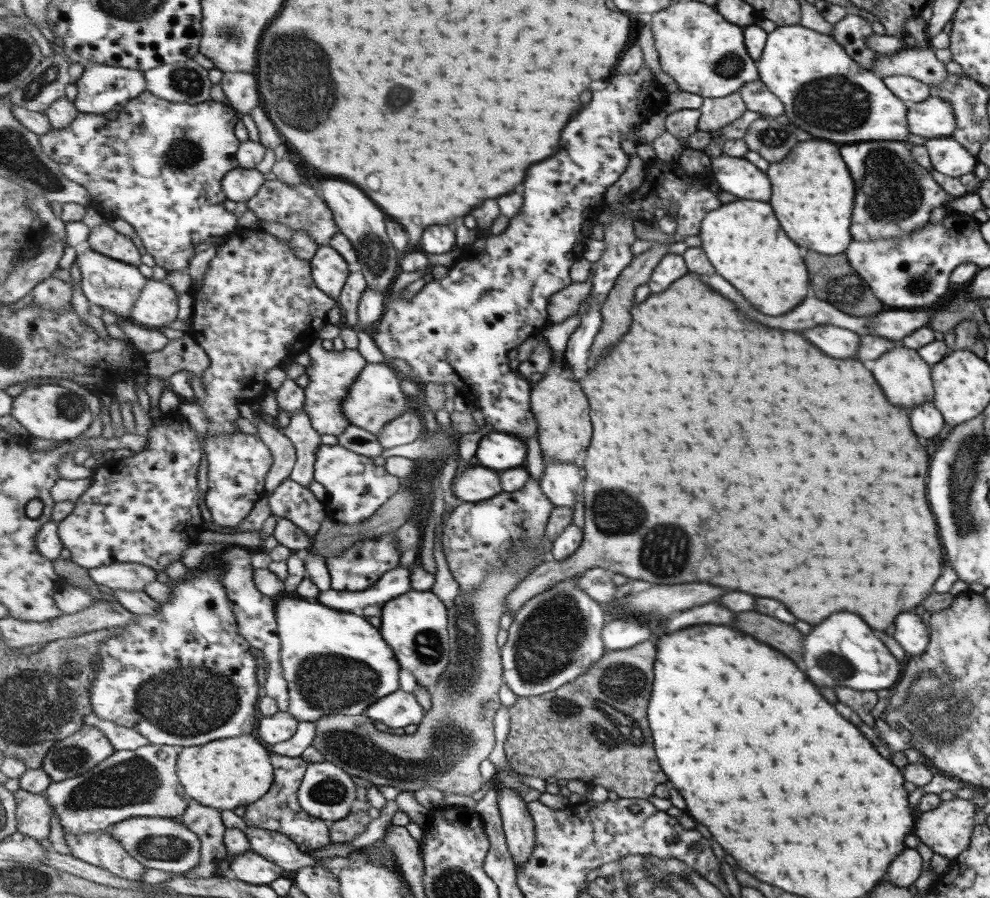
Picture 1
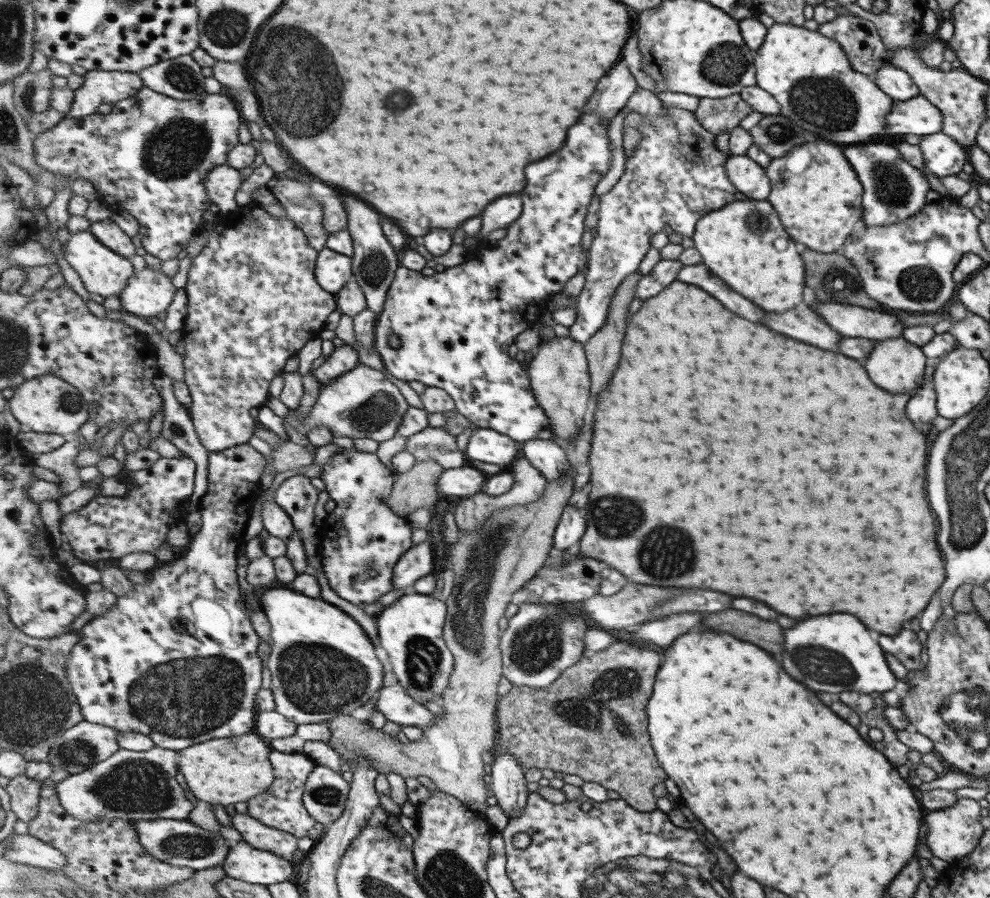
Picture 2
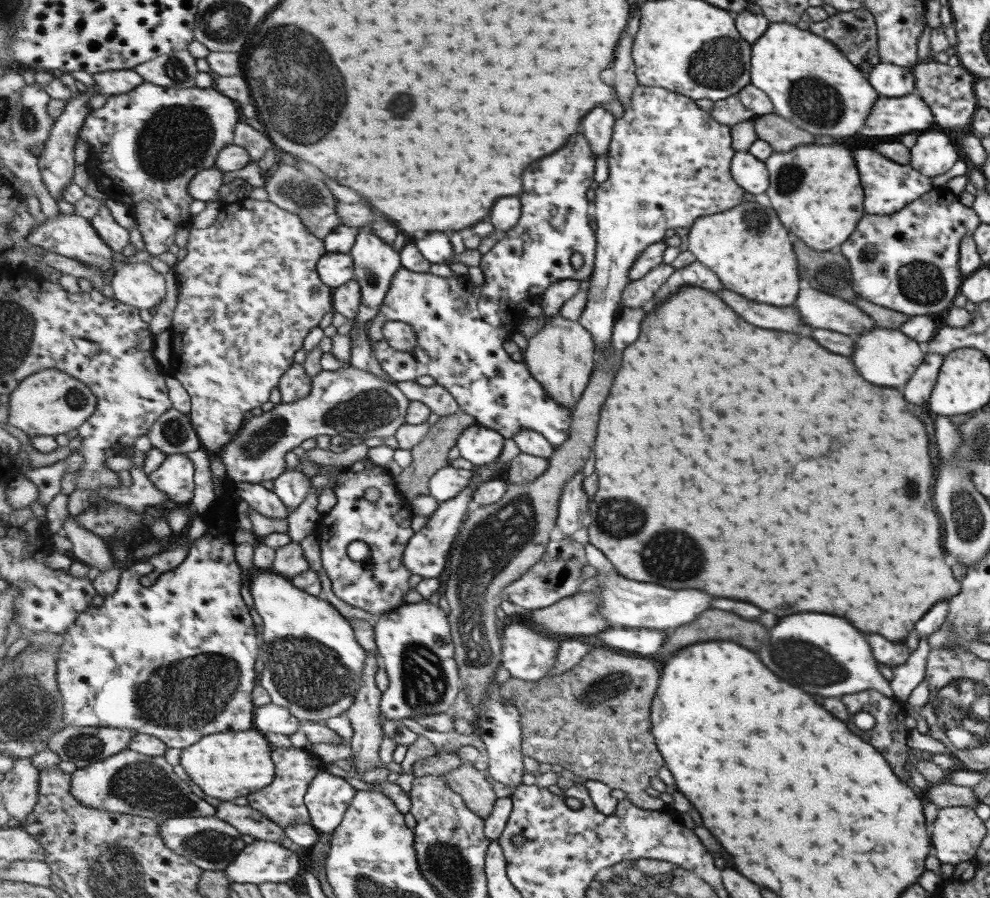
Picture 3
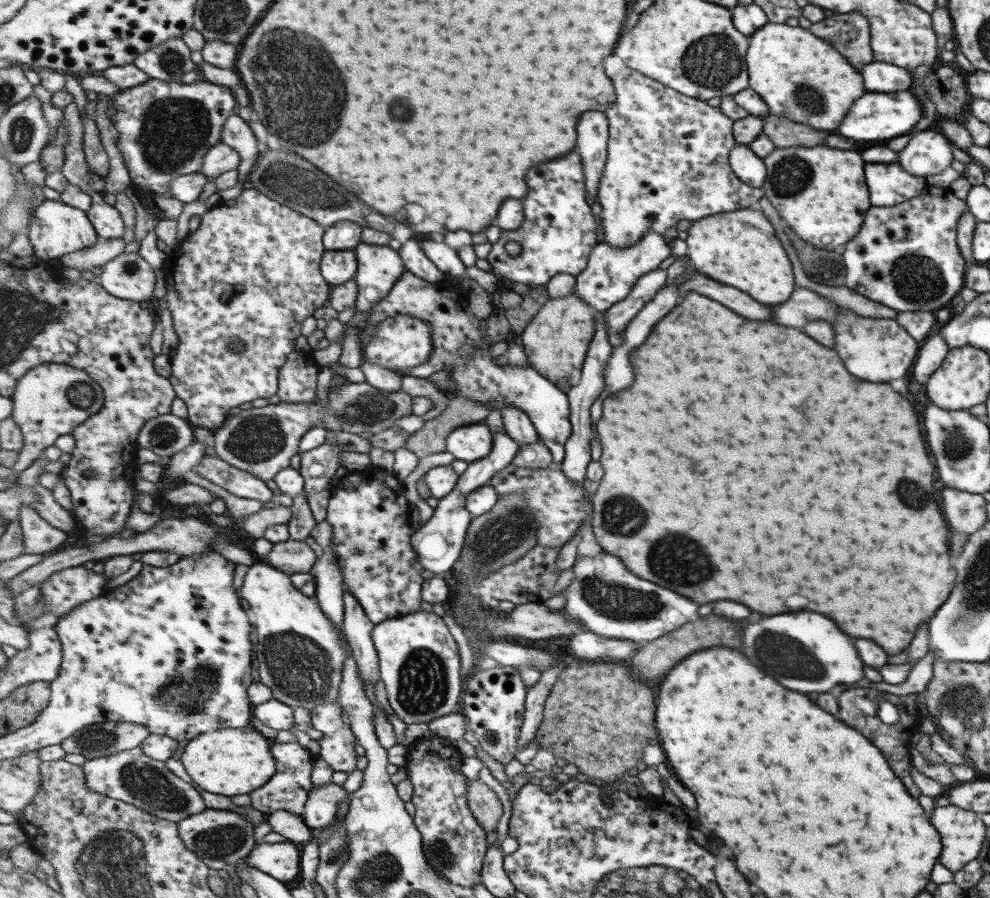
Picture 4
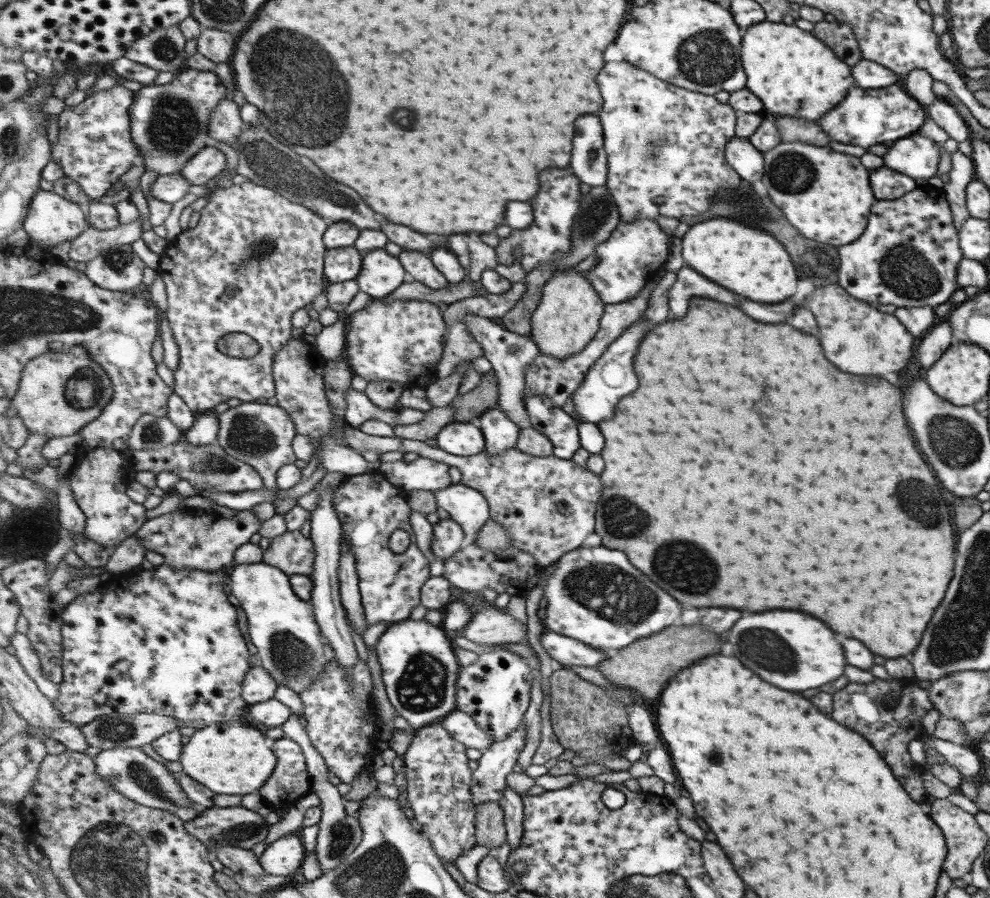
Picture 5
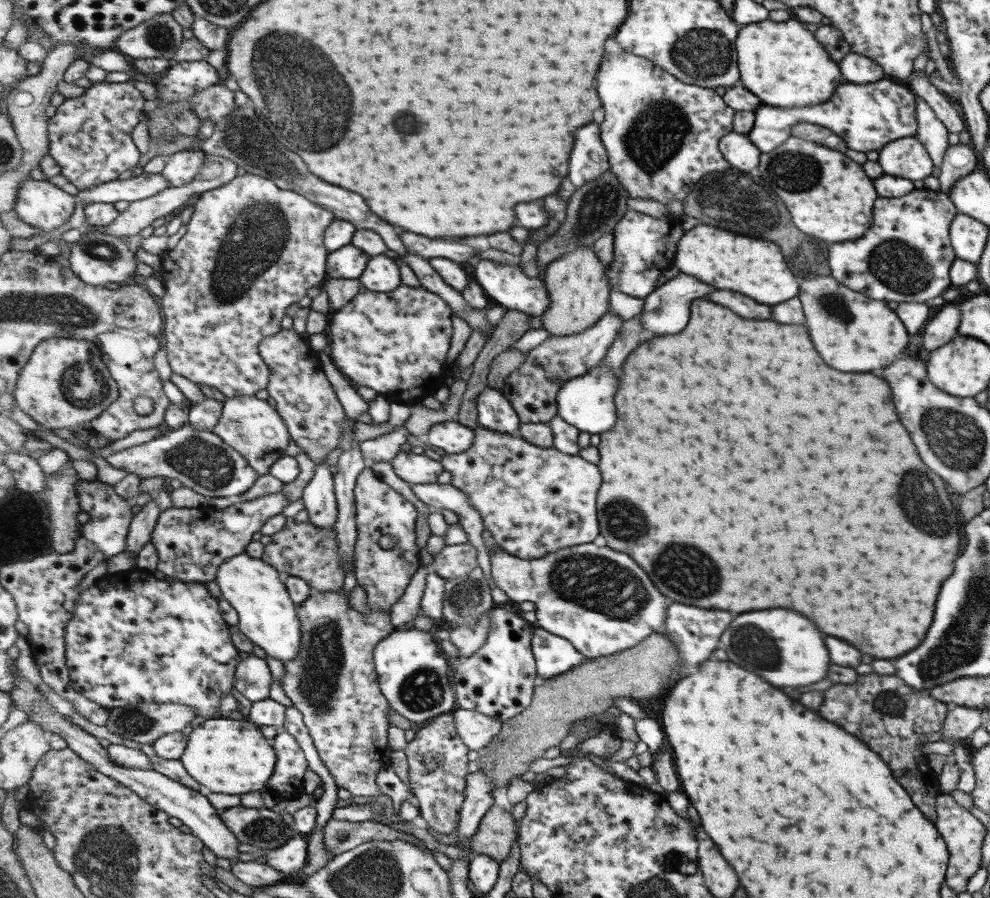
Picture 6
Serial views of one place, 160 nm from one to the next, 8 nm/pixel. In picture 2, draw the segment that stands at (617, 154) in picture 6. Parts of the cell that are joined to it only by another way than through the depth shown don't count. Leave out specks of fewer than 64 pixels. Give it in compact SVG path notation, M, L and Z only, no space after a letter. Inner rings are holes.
M664 106L666 115L645 116L638 129L644 134L642 143L631 158L625 162L623 176L612 190L600 197L599 221L594 230L593 241L588 253L586 285L578 296L578 317L570 326L570 336L577 342L587 344L607 325L611 305L615 300L616 290L621 283L640 270L640 264L648 256L651 247L651 236L665 230L669 226L682 237L695 235L698 222L706 214L721 210L729 203L735 202L737 187L729 179L725 169L731 154L725 154L716 148L716 134L701 126L694 111L683 110L676 106Z

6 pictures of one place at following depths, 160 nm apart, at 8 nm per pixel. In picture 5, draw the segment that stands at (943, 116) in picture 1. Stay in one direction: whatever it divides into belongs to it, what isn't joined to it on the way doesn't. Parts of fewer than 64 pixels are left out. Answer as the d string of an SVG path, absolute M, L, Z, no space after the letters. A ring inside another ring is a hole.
M890 84L879 90L877 88L871 88L871 90L851 88L849 94L833 110L829 110L829 114L825 114L821 118L821 122L817 122L817 124L829 138L833 138L837 142L869 148L873 144L893 142L897 138L903 138L903 136L915 132L921 126L924 117L924 106L909 93L901 90L899 86Z

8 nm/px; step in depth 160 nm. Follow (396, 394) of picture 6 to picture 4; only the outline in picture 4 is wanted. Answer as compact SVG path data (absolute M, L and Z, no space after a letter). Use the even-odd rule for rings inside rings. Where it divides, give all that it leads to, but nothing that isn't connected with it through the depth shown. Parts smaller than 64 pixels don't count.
M409 315L389 317L378 324L377 330L369 331L363 327L362 343L365 360L405 374L407 369L422 365L431 358L434 345L432 324Z

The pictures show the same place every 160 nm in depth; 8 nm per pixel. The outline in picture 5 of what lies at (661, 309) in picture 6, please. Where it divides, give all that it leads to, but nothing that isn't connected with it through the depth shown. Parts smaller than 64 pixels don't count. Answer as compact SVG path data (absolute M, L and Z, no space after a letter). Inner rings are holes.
M685 266L685 268L681 268L677 284L671 290L671 314L677 318L683 318L689 310L691 296L709 296L711 300L719 300L719 302L725 302L731 306L739 306L739 302L741 302L741 298L735 292L711 282L703 274Z

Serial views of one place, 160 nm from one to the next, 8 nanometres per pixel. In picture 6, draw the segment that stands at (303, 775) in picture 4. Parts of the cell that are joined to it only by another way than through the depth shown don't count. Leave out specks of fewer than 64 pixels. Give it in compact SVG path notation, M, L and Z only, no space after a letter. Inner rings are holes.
M288 731L277 734L273 740L278 754L277 774L273 774L273 782L269 782L269 786L280 798L299 798L305 794L305 774L310 768L305 751Z

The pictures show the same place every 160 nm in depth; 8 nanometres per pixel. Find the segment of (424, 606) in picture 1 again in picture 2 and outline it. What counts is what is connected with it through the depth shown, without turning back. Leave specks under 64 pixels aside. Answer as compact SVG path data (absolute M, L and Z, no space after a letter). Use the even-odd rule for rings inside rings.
M409 591L385 608L377 620L381 646L387 651L398 683L411 698L425 706L437 697L443 699L454 672L454 655L444 639L447 616L446 601L438 596Z

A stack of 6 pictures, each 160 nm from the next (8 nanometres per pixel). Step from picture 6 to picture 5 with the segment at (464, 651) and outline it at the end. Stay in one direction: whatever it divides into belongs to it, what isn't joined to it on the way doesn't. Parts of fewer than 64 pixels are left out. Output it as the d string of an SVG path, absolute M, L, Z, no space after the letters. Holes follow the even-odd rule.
M489 606L477 613L461 634L479 643L479 646L523 643L527 638L527 624L519 622L507 611Z

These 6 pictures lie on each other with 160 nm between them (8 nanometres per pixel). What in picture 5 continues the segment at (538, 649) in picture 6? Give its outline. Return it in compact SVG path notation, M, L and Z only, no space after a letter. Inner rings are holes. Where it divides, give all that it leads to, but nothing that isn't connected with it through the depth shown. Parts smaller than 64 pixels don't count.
M544 630L542 633L541 646L552 662L556 662L562 668L573 668L573 666L597 668L611 656L607 651L591 648L586 642L581 642L572 636L549 630Z

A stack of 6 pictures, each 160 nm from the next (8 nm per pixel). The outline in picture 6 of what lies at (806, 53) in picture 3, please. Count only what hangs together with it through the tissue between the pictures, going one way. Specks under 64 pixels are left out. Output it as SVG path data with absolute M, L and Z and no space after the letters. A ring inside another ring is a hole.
M793 17L782 22L757 22L745 26L740 34L737 52L741 58L741 81L751 94L761 98L763 105L791 108L821 104L843 82L838 64L829 60L813 34Z

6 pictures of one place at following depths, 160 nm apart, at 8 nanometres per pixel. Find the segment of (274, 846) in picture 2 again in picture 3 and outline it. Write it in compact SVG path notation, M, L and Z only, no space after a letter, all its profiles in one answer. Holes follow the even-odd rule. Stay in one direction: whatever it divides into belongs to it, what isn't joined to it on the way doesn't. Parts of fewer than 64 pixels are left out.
M221 802L217 805L216 816L232 824L241 832L253 836L255 840L283 842L287 831L276 822L269 820L262 812L251 808L251 805L237 806L233 802Z

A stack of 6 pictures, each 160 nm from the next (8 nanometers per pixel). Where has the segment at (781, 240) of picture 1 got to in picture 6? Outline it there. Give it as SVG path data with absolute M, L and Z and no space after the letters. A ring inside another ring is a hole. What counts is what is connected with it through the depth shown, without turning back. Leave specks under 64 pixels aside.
M697 226L681 238L676 254L675 266L679 272L693 274L719 290L735 290L759 304L779 304L797 296L797 280L789 272L787 264L781 258L779 246L767 240L747 238L733 234L729 230L721 230L717 226Z

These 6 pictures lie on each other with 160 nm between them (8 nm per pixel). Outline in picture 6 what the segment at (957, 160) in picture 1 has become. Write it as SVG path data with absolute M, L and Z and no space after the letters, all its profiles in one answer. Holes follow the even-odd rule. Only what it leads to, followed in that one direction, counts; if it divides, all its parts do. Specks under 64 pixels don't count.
M914 136L885 144L877 156L883 174L905 178L911 182L928 178L933 168L925 147Z

